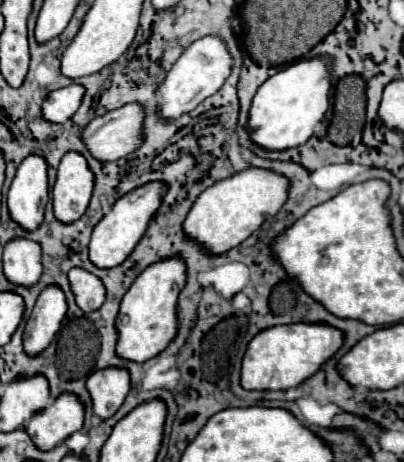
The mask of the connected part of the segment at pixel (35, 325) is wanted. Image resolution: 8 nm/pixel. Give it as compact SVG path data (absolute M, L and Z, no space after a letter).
M49 284L39 294L31 318L25 324L25 350L27 354L43 352L55 334L61 328L61 322L67 314L67 298L65 292L57 284Z

